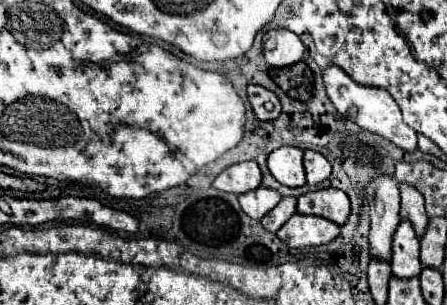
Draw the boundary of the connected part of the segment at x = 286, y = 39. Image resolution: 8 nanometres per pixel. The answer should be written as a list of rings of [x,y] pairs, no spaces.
[[[267,30],[263,36],[263,54],[269,66],[285,68],[303,58],[303,42],[289,30]]]

